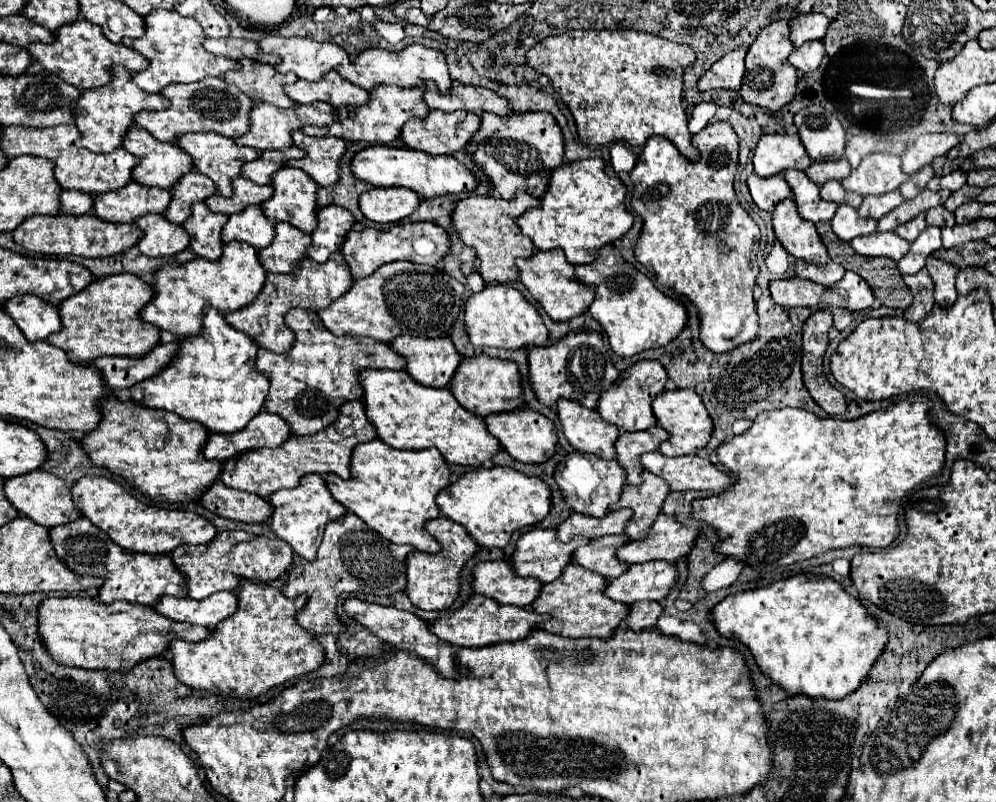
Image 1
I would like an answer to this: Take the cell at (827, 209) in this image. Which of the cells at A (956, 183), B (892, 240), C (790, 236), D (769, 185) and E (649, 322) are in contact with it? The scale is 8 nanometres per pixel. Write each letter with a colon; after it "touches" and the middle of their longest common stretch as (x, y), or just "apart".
A: apart
B: apart
C: touches (799, 214)
D: touches (788, 185)
E: apart

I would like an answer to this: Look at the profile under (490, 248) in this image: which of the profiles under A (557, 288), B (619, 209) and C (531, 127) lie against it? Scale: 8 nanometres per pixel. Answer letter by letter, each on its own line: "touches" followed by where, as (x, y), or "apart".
A: touches (516, 265)
B: touches (520, 228)
C: touches (514, 195)

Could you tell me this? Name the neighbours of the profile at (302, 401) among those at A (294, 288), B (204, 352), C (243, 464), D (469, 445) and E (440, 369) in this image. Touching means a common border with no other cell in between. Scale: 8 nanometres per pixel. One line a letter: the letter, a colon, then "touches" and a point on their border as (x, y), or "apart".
A: touches (289, 329)
B: touches (264, 374)
C: touches (331, 422)
D: touches (372, 368)
E: touches (398, 355)

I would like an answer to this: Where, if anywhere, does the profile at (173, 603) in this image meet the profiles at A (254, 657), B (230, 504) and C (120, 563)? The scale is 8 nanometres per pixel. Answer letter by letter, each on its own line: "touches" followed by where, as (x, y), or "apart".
A: touches (229, 616)
B: apart
C: touches (169, 595)

